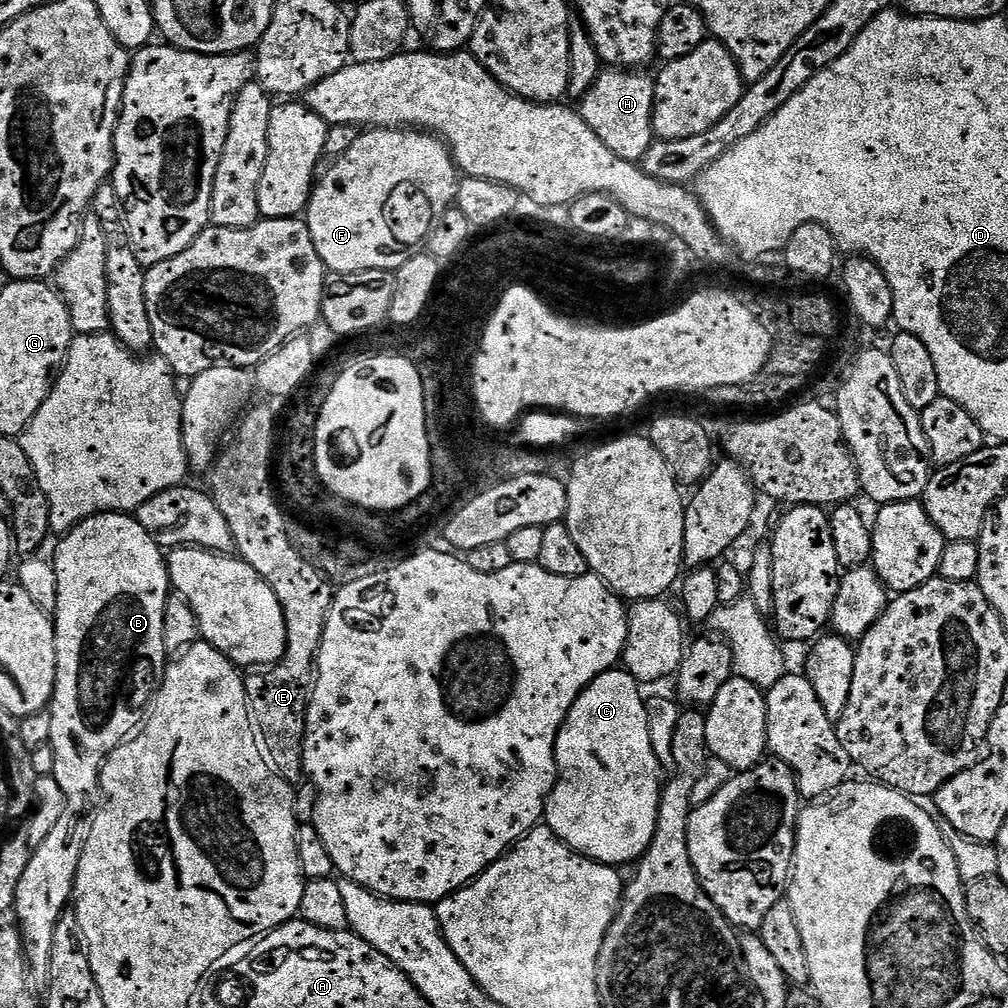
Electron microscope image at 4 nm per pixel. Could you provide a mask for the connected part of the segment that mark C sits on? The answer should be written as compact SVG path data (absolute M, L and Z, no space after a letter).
M627 670L604 672L584 688L556 739L557 778L543 823L574 852L617 866L639 861L654 838L662 769L650 742L646 696Z

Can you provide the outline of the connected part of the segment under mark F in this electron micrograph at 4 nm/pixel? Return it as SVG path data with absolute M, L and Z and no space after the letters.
M403 128L361 131L358 142L354 142L338 162L334 162L326 175L315 181L306 209L306 223L310 238L314 238L314 250L318 250L318 258L322 258L329 273L358 270L392 272L421 251L436 219L453 207L457 187L456 161L439 136L424 130Z

